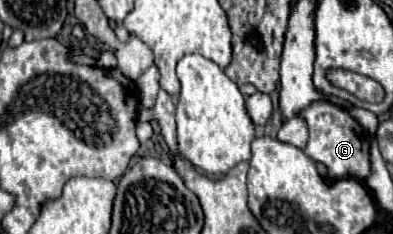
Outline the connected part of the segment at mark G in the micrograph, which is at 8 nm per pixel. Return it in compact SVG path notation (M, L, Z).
M320 101L312 103L308 109L300 113L310 129L310 139L308 147L304 153L312 157L314 161L320 161L328 167L328 177L330 179L358 179L364 181L370 175L370 137L368 133L360 127L358 121L354 121L344 109Z

